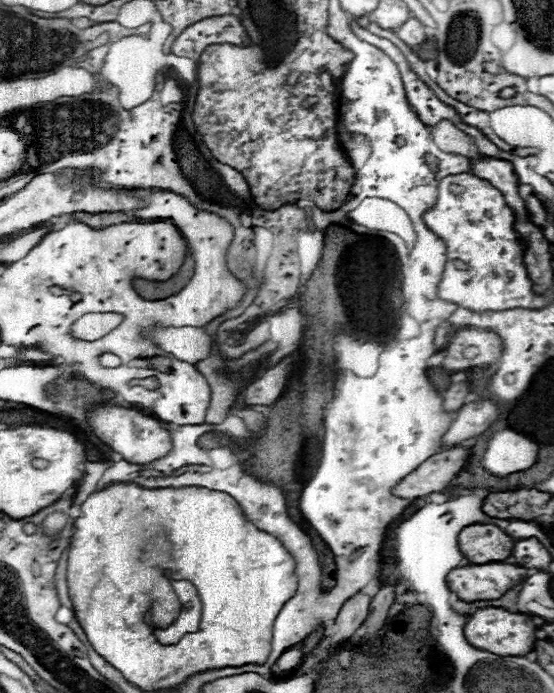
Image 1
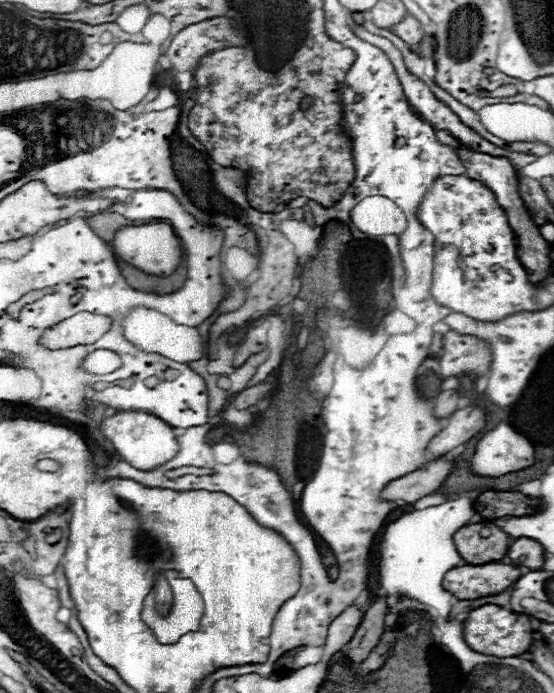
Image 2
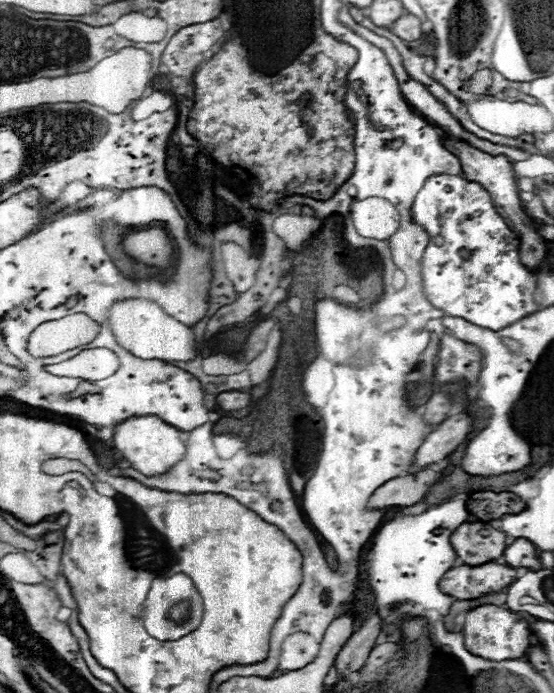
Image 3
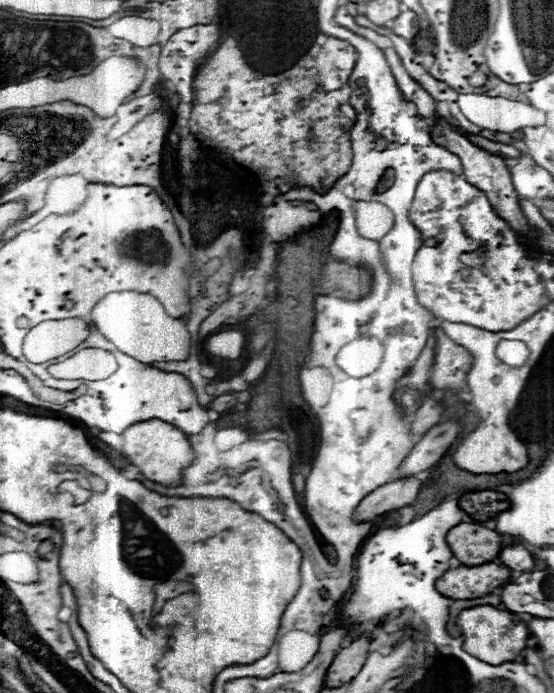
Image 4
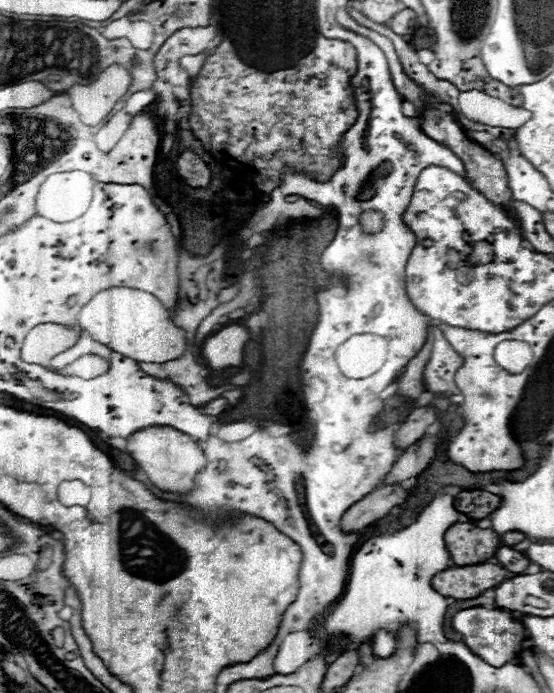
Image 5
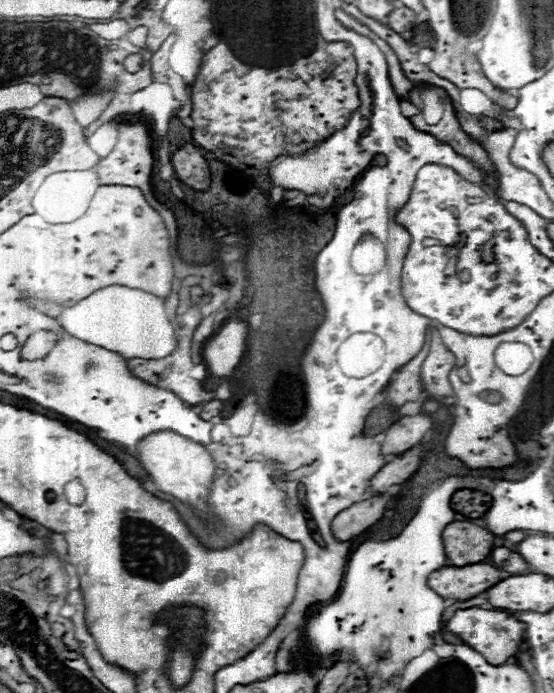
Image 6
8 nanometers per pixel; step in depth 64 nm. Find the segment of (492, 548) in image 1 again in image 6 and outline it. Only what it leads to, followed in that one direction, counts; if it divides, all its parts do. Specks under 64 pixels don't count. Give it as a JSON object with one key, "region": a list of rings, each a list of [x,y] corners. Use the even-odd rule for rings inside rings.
{"region":[[[450,522],[442,532],[444,552],[452,566],[482,562],[494,548],[494,534],[472,522]]]}

